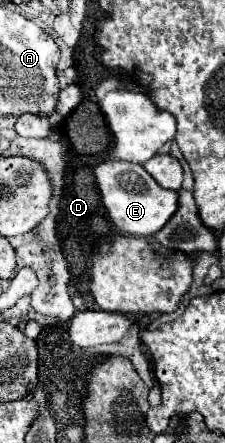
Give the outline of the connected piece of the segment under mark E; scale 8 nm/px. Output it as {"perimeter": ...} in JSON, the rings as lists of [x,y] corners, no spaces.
{"perimeter":[[[105,160],[97,164],[93,172],[107,216],[111,224],[123,234],[131,234],[131,236],[155,234],[167,224],[167,220],[177,210],[177,192],[167,192],[159,188],[159,184],[145,172],[141,164],[123,162],[123,160],[115,160],[115,162]]]}

